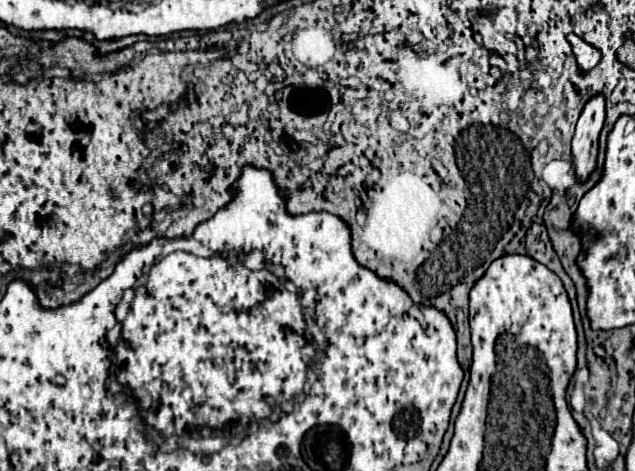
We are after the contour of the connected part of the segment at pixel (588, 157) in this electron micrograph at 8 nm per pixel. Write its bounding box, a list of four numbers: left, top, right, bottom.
[572,93,604,179]

